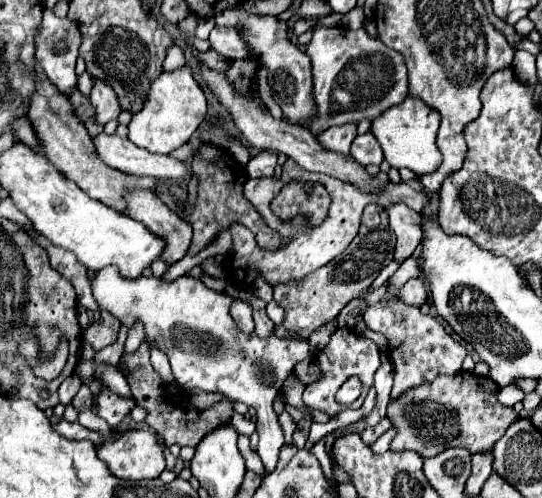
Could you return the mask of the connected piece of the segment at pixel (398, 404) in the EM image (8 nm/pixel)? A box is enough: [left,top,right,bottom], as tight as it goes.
[386,372,520,458]

